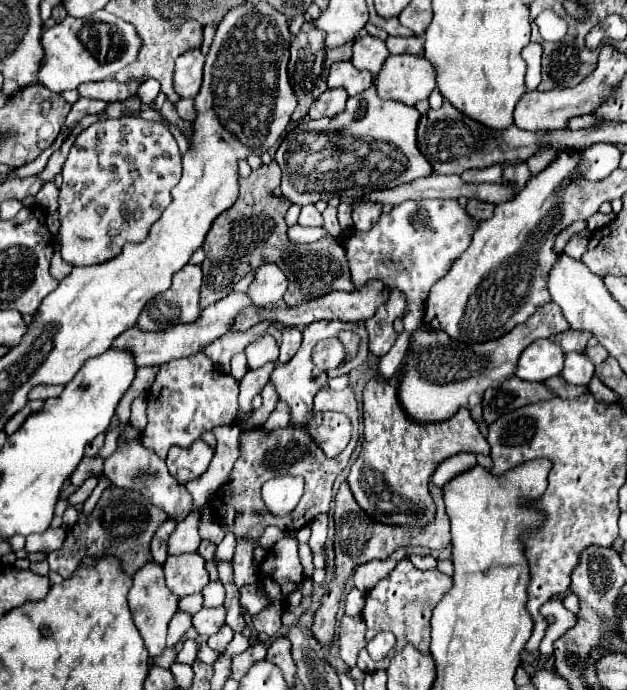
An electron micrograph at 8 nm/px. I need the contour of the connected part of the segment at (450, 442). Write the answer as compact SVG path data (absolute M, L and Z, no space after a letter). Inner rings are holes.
M396 371L394 377L386 379L380 373L376 373L364 387L364 435L362 435L362 449L358 457L352 463L348 485L358 501L358 505L376 521L380 523L392 523L392 525L426 525L434 519L434 501L428 493L428 479L434 473L436 465L444 461L450 455L456 455L460 451L472 451L472 453L490 453L490 445L480 433L478 425L470 417L470 411L460 407L450 419L436 421L436 423L418 423L408 417L408 413L402 409L398 401L398 387L400 387L400 373Z

